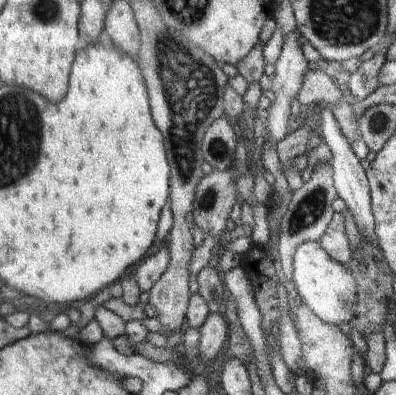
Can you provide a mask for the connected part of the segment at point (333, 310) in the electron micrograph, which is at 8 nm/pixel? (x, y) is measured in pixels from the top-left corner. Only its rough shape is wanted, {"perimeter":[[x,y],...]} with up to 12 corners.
{"perimeter":[[318,241],[299,244],[293,283],[329,325],[350,325],[357,282]]}

